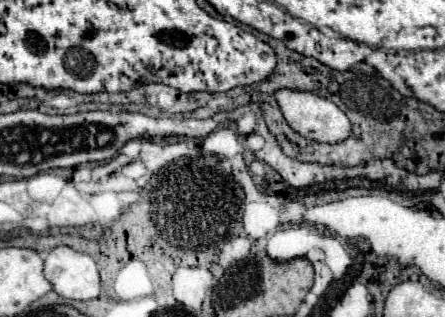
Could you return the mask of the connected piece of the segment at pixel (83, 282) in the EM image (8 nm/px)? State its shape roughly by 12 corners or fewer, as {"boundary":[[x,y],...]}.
{"boundary":[[72,247],[44,255],[46,279],[66,299],[96,299],[96,261]]}

